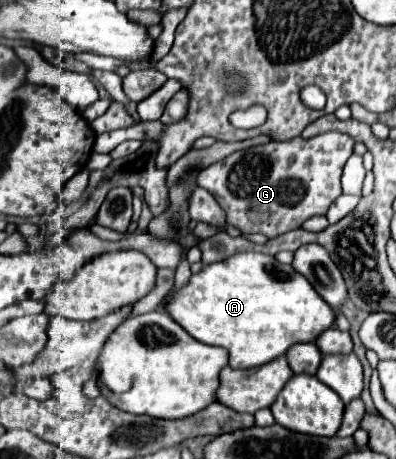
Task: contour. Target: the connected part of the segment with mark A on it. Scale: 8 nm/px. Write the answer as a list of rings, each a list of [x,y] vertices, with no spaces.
[[[238,252],[222,262],[204,266],[198,274],[192,274],[188,284],[178,288],[164,304],[164,312],[174,318],[194,340],[228,350],[230,368],[254,368],[262,366],[282,354],[292,344],[314,342],[326,328],[334,326],[334,310],[316,294],[316,290],[298,274],[292,266],[280,264],[274,256],[258,252]]]

